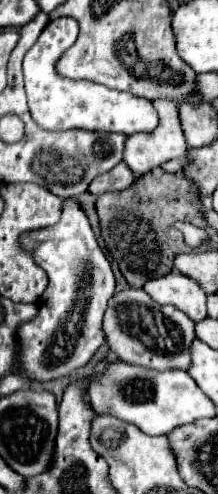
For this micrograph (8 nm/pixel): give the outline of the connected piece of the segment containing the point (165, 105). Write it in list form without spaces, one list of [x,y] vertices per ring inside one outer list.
[[[152,100],[152,104],[154,104],[154,108],[158,112],[158,118],[160,118],[160,122],[154,128],[154,132],[130,134],[126,138],[126,144],[124,144],[124,162],[134,172],[134,176],[142,176],[144,172],[160,166],[166,160],[182,158],[186,154],[186,150],[188,150],[184,134],[182,134],[182,128],[180,128],[180,118],[178,118],[176,104],[172,100]]]

